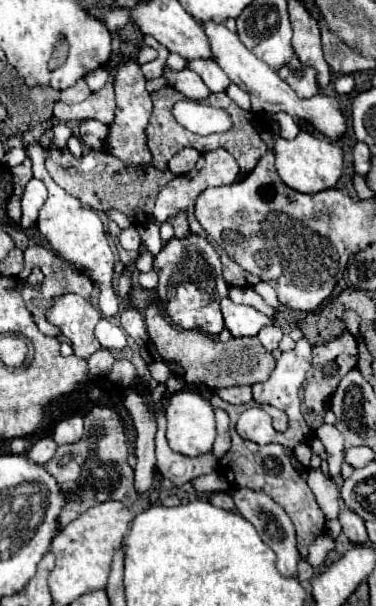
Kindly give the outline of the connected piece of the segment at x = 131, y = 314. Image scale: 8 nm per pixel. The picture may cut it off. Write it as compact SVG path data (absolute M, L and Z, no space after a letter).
M126 308L126 310L122 310L122 312L120 312L120 322L122 322L122 328L126 330L126 334L132 336L140 346L148 342L144 318L140 316L140 312L138 312L136 308Z

